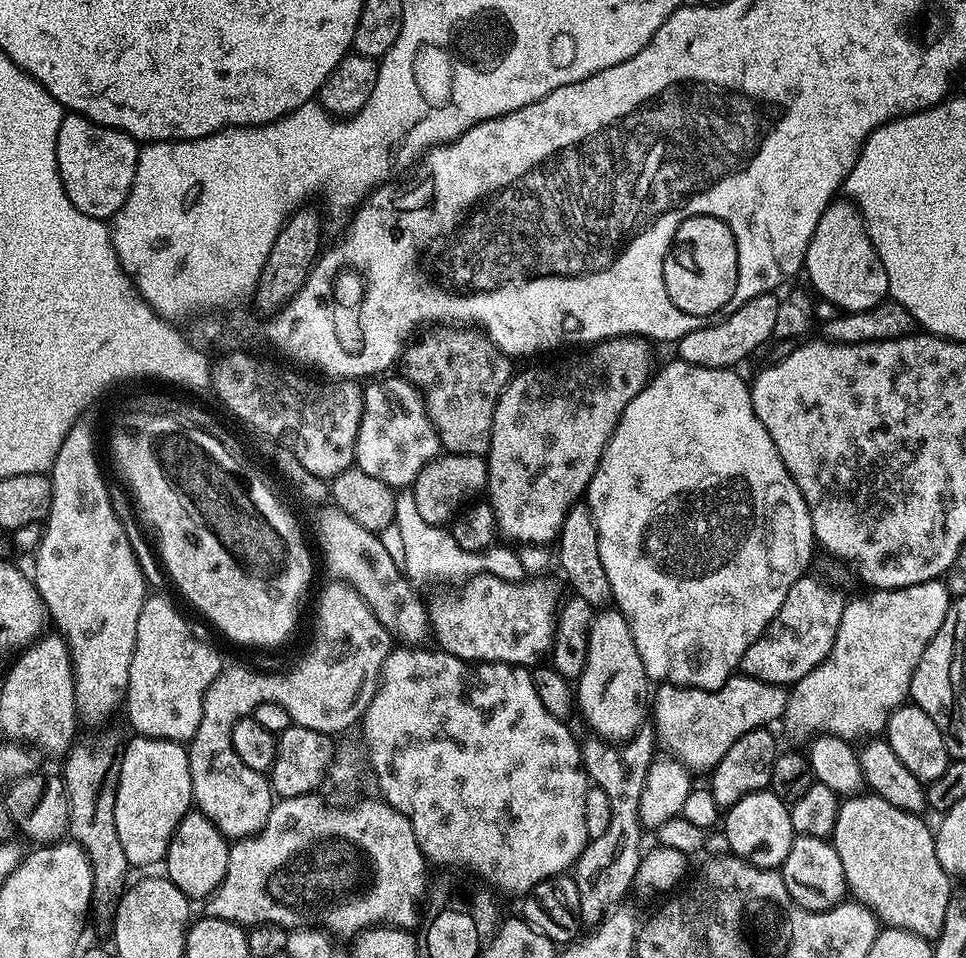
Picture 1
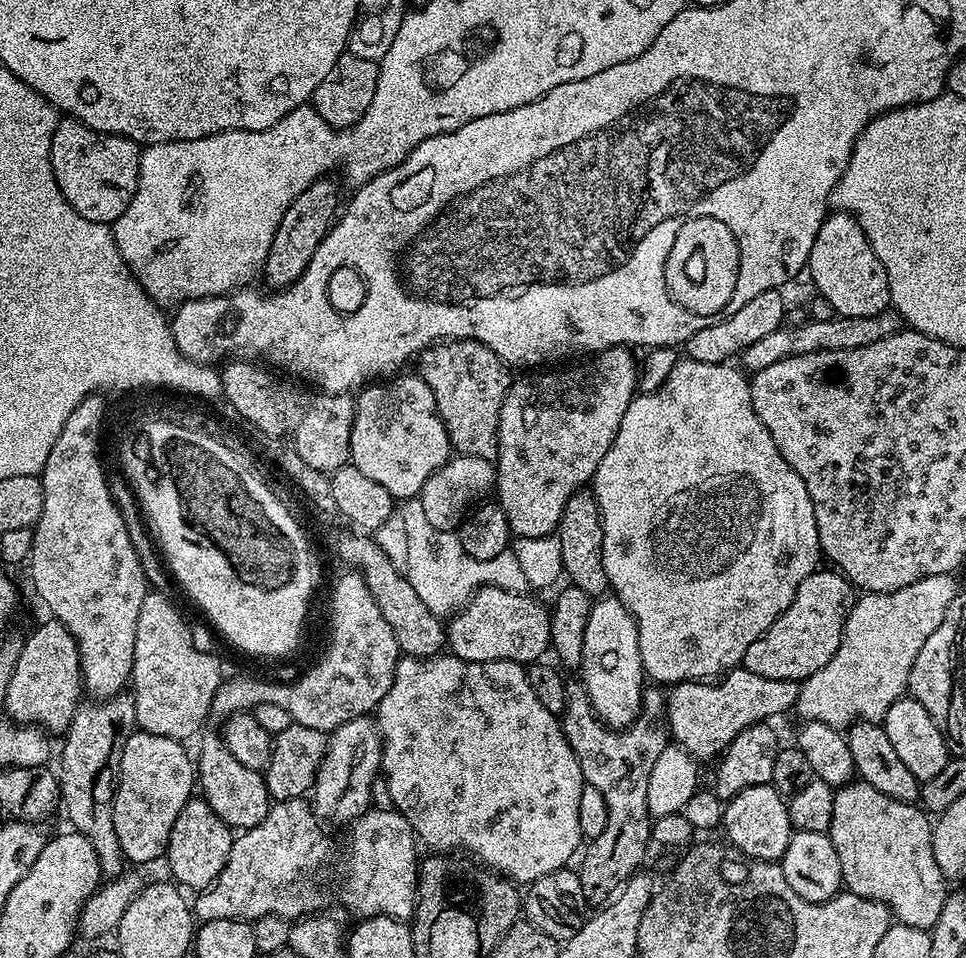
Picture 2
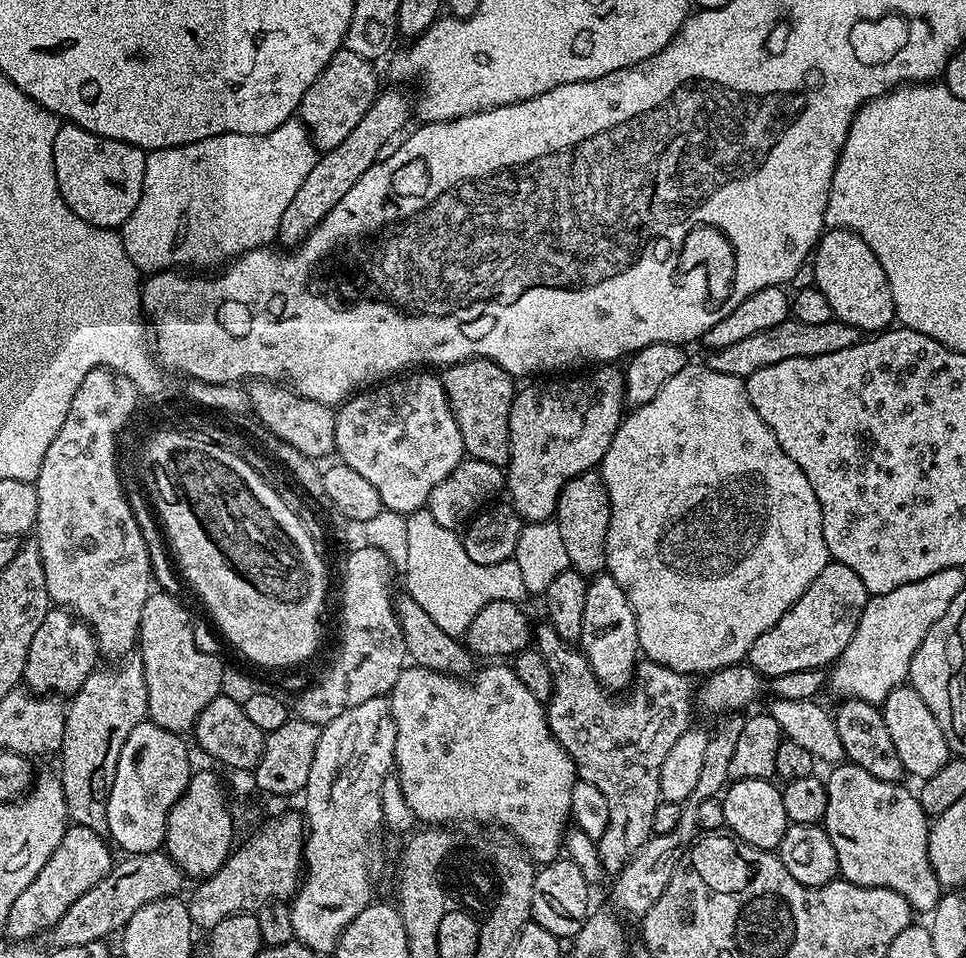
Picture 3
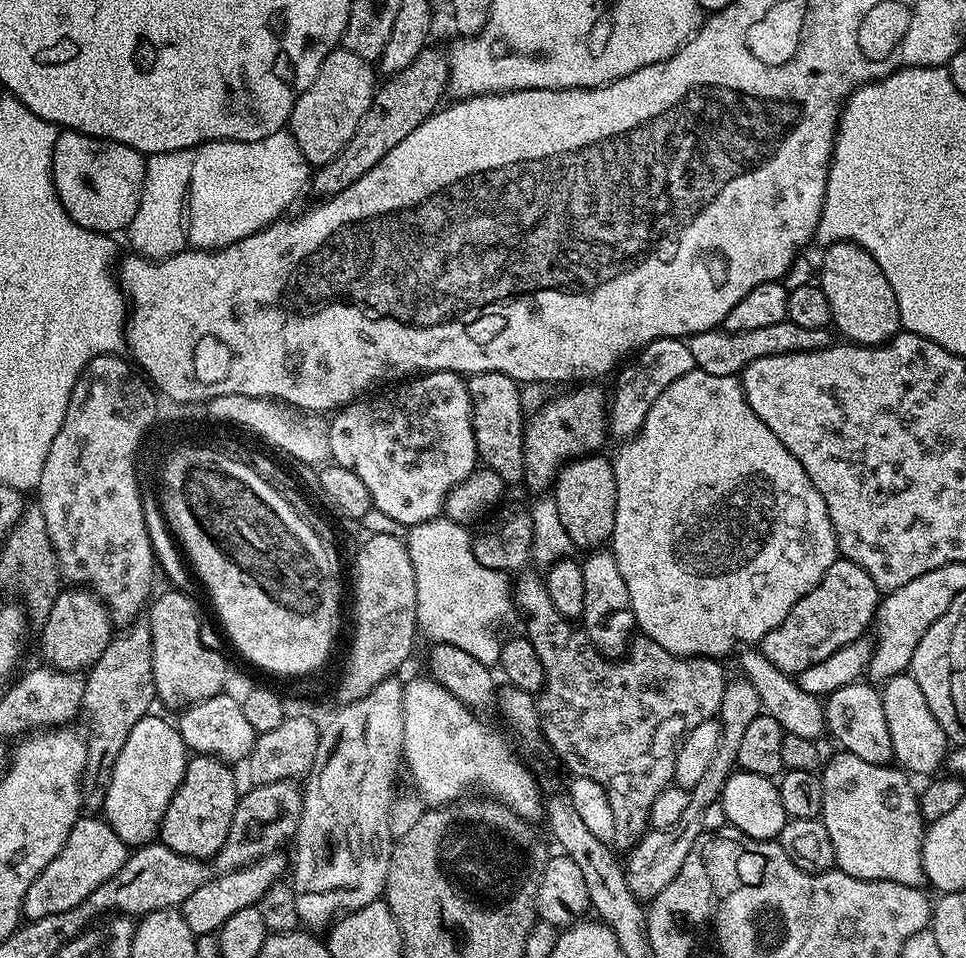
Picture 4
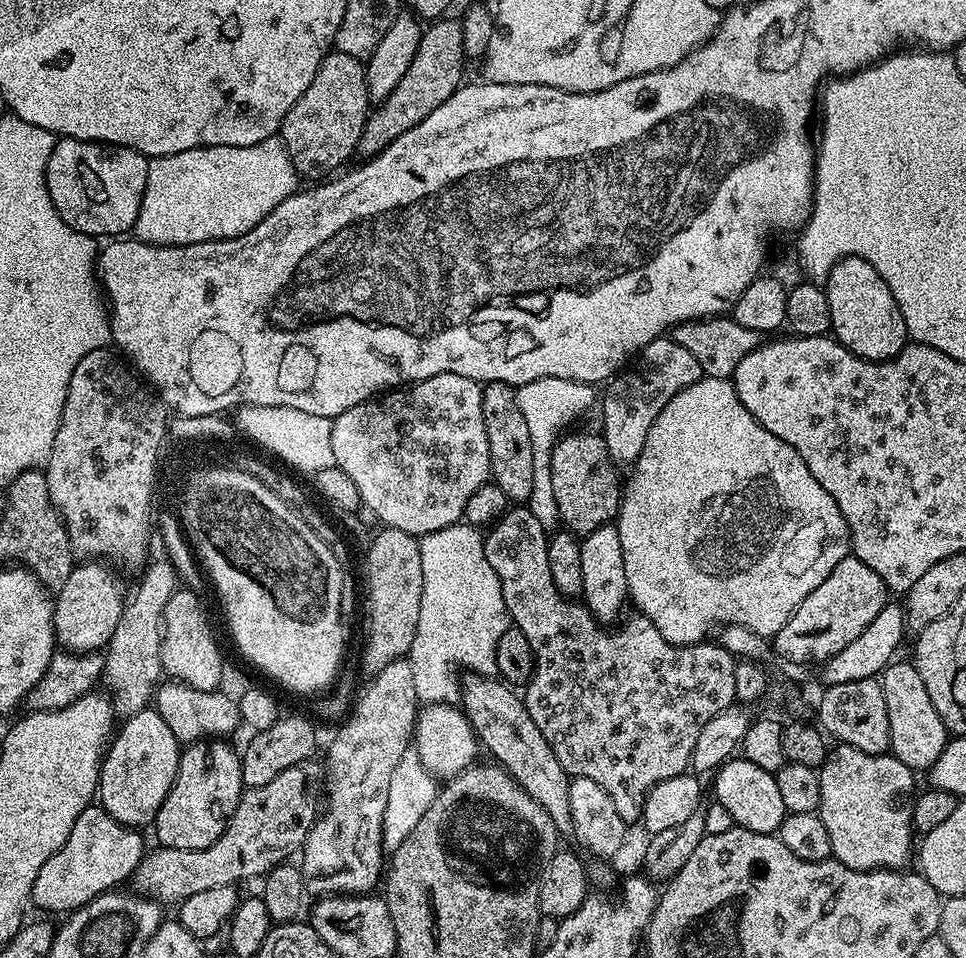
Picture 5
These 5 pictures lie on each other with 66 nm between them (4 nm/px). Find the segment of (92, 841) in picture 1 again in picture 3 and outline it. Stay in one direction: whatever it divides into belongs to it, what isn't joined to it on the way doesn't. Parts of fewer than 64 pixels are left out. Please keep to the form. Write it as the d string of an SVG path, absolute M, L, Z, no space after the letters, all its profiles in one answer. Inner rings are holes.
M129 655L115 666L104 667L91 672L86 682L82 682L80 689L72 693L67 701L64 713L64 741L58 753L59 759L64 759L64 769L58 772L58 779L68 799L69 821L101 834L108 831L106 810L110 790L114 786L114 774L118 770L118 754L122 754L122 746L126 746L126 738L130 738L130 730L134 730L134 726L144 721L148 714L144 664L140 661L139 655Z

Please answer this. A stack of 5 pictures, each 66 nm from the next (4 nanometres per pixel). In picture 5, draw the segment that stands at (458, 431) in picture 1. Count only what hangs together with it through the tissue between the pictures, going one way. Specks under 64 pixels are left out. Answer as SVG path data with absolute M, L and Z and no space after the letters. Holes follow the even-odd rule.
M489 380L483 385L482 414L486 426L486 442L490 446L492 459L491 483L502 490L513 505L523 505L534 490L534 446L530 438L530 429L526 426L526 417L518 410L516 388L497 380Z

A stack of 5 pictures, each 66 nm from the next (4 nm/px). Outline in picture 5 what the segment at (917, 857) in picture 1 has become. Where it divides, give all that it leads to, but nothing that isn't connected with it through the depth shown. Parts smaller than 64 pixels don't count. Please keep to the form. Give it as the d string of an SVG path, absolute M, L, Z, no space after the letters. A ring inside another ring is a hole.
M837 743L819 773L822 798L818 815L826 826L826 834L830 834L834 859L863 872L876 868L903 869L908 855L914 852L912 801L917 788L913 769L907 768L897 756L875 756Z

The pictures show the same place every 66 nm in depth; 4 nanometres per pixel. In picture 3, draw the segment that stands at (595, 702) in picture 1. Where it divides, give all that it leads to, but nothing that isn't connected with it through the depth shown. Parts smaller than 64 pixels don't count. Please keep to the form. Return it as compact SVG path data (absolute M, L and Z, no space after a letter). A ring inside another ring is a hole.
M599 574L588 580L586 610L582 614L582 634L578 647L590 662L598 682L605 688L624 690L631 685L641 655L638 622L622 586L618 586L610 575Z

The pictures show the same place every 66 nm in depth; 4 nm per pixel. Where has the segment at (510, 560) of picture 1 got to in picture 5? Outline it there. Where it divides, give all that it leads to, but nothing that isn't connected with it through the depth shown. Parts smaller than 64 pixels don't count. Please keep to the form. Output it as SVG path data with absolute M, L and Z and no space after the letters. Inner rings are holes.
M467 522L448 525L419 537L422 554L422 610L418 610L418 630L408 651L407 660L414 670L414 690L417 701L425 705L455 705L462 696L462 680L456 677L459 668L469 668L478 676L496 676L496 647L498 638L510 626L508 607L502 598L502 582L486 562L485 533Z

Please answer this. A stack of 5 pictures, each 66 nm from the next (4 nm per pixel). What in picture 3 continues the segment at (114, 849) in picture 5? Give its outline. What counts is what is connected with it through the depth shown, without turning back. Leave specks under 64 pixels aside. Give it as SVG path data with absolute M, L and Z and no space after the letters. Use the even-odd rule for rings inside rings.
M72 824L67 834L62 838L58 850L50 854L46 866L38 870L34 882L18 894L18 899L10 910L6 935L12 942L28 942L36 935L47 933L58 922L90 886L102 882L106 874L112 869L114 857L109 841L103 835L90 830L81 824ZM105 840L105 841L104 841ZM109 848L109 849L108 849Z

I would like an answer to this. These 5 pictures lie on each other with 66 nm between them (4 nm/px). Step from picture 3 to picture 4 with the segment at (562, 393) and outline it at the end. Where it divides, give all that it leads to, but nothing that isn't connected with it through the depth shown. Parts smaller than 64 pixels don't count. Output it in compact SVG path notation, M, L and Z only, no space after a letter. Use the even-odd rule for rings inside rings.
M576 386L565 396L556 396L549 404L544 404L536 413L527 417L524 425L524 478L523 483L532 488L546 489L556 479L559 470L569 461L590 456L601 451L604 436L609 435L609 401L596 386Z

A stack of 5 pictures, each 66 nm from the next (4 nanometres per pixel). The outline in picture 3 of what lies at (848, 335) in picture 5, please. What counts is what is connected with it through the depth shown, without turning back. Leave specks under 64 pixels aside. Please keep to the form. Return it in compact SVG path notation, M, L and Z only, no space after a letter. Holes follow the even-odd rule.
M828 228L810 257L814 286L826 294L835 319L860 329L864 334L879 334L896 320L894 298L882 262L856 232L848 228Z

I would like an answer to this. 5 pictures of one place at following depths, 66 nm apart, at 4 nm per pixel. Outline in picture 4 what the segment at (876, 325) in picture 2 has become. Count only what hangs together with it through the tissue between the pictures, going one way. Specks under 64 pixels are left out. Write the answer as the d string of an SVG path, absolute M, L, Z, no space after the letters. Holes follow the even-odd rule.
M788 319L774 322L774 326L762 326L758 330L742 330L741 332L725 332L713 330L710 332L696 332L687 337L691 357L694 358L695 367L706 374L719 376L739 377L750 362L767 356L778 354L794 354L795 352L813 352L823 348L831 348L834 336L828 328L806 330Z

